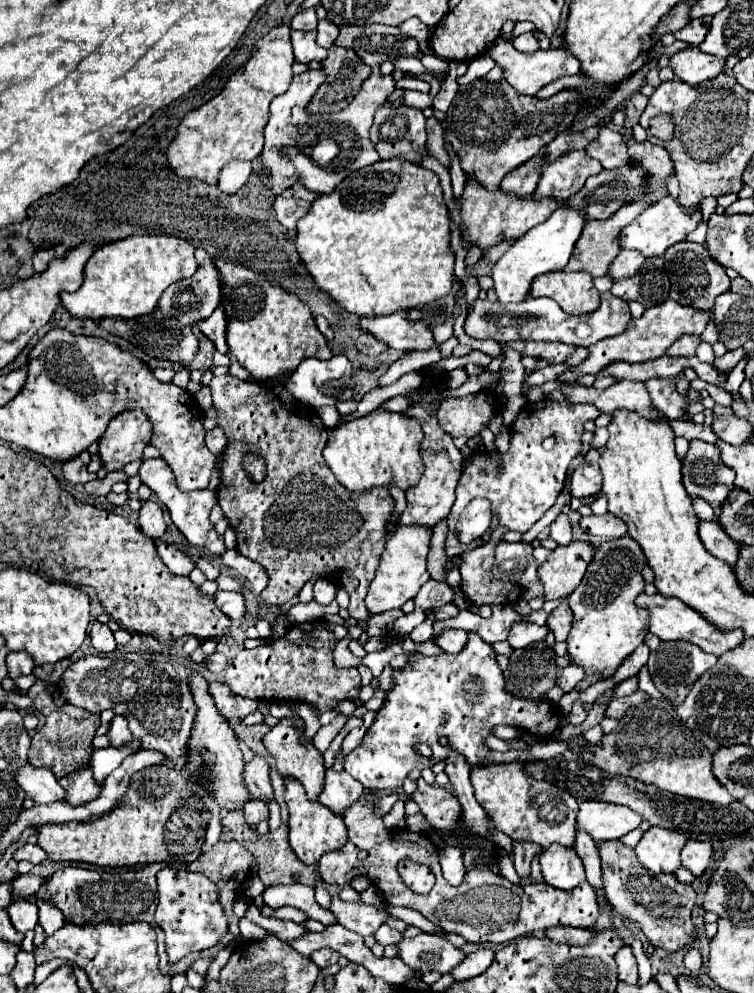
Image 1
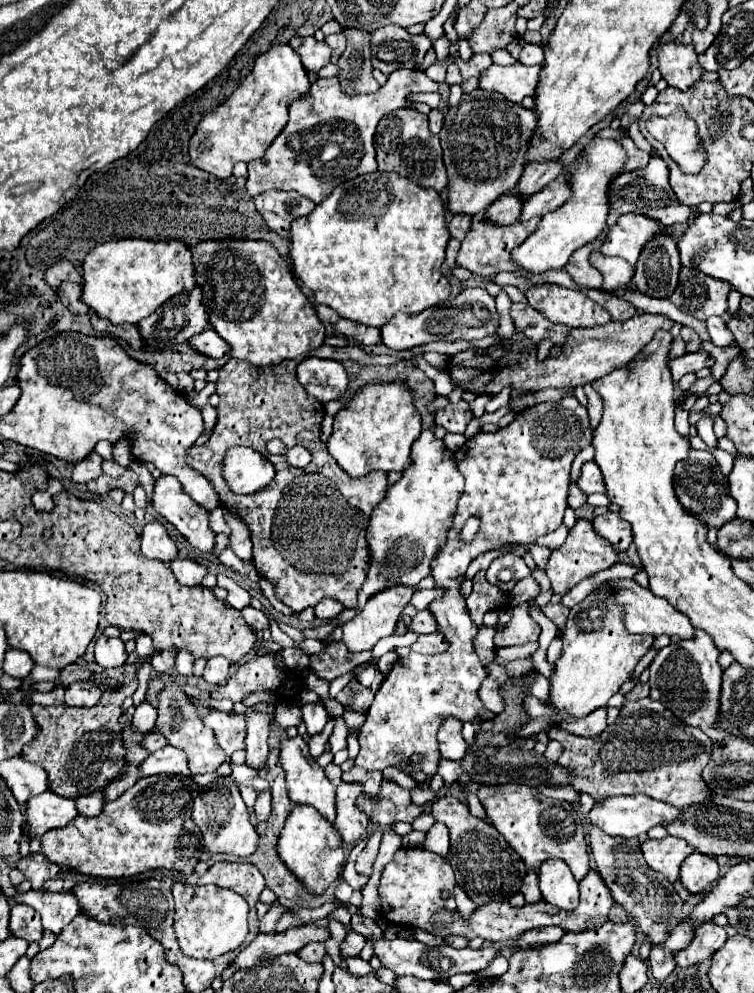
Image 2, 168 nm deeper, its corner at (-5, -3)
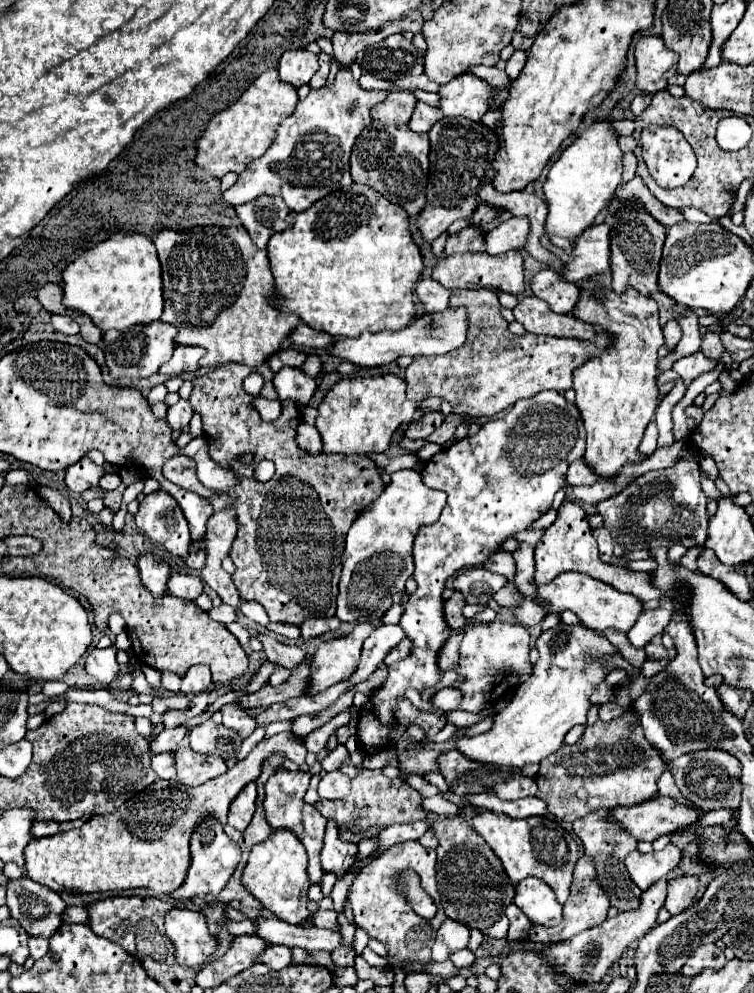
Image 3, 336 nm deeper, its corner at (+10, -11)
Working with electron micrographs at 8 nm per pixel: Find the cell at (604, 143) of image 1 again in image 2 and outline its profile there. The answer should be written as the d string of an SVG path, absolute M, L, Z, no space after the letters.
M630 137L618 139L618 141L620 141L620 145L622 145L624 149L626 149L626 153L628 153L628 161L626 161L626 165L624 165L624 171L634 171L634 169L642 169L642 167L646 167L646 165L648 165L650 153L646 153L646 151L638 149L638 147L634 145L634 141L632 141Z

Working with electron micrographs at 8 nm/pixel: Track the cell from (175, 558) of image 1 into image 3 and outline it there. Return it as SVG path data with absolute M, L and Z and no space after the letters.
M173 573L173 575L169 577L169 581L167 581L167 589L169 589L169 593L175 595L175 597L195 601L195 599L201 595L203 585L201 585L201 579L199 579L199 577Z

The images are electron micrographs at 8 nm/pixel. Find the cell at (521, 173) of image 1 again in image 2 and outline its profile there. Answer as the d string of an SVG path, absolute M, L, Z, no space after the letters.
M504 195L492 203L490 209L480 213L478 217L482 221L492 221L494 225L512 225L518 221L522 209L522 201L516 195Z

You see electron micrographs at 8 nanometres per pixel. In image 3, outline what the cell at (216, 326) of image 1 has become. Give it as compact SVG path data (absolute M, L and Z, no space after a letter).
M177 345L173 357L161 365L159 373L165 375L179 375L183 371L197 371L199 369L199 359L205 355L205 349L201 347L185 347L185 345Z

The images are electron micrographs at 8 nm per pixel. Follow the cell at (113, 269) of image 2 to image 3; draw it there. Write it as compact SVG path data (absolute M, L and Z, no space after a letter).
M117 233L69 263L63 271L63 291L65 307L89 315L101 331L155 321L163 315L165 305L157 249L151 239L133 233Z

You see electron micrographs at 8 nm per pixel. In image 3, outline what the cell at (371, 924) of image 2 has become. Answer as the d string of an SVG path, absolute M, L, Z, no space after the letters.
M319 911L319 915L315 915L315 925L317 927L329 927L329 929L341 929L337 915L333 911Z

